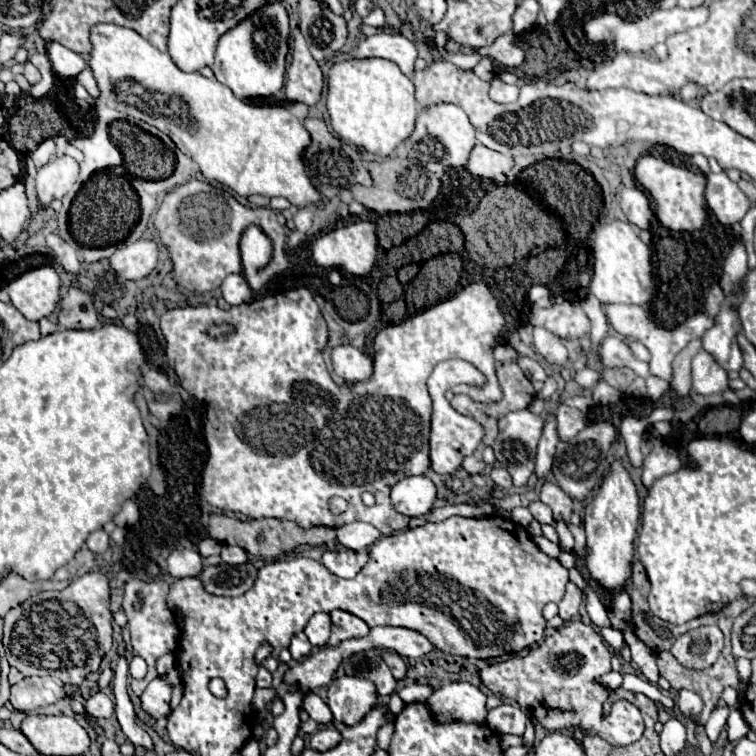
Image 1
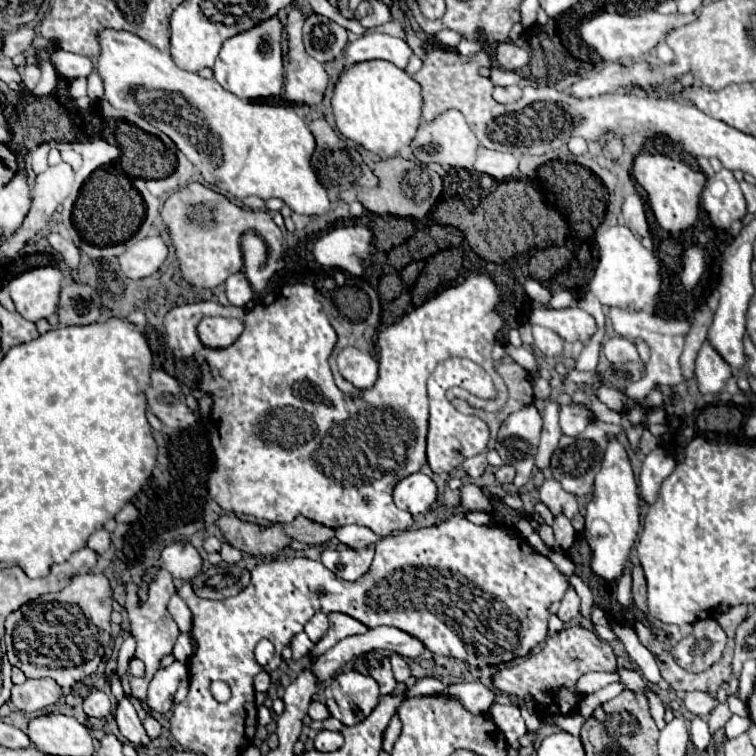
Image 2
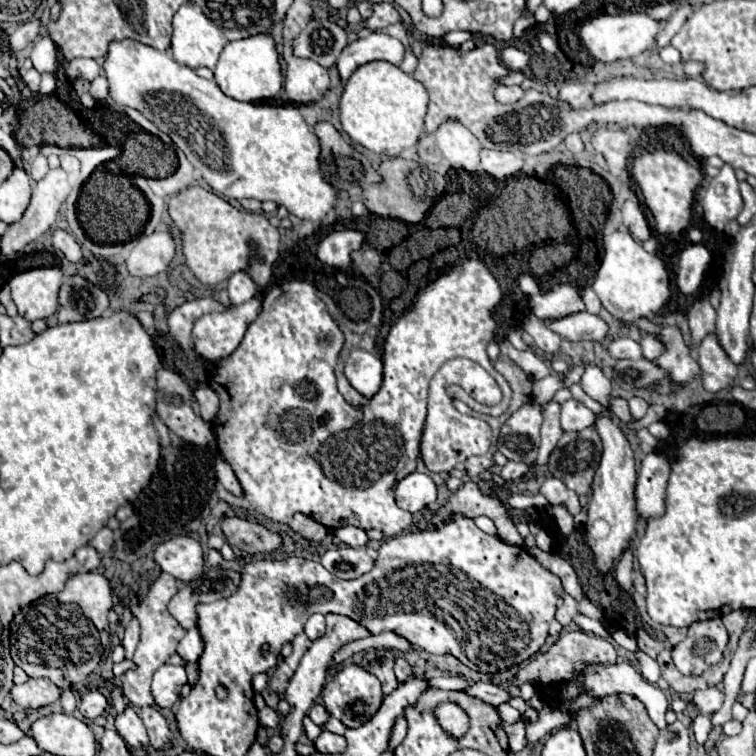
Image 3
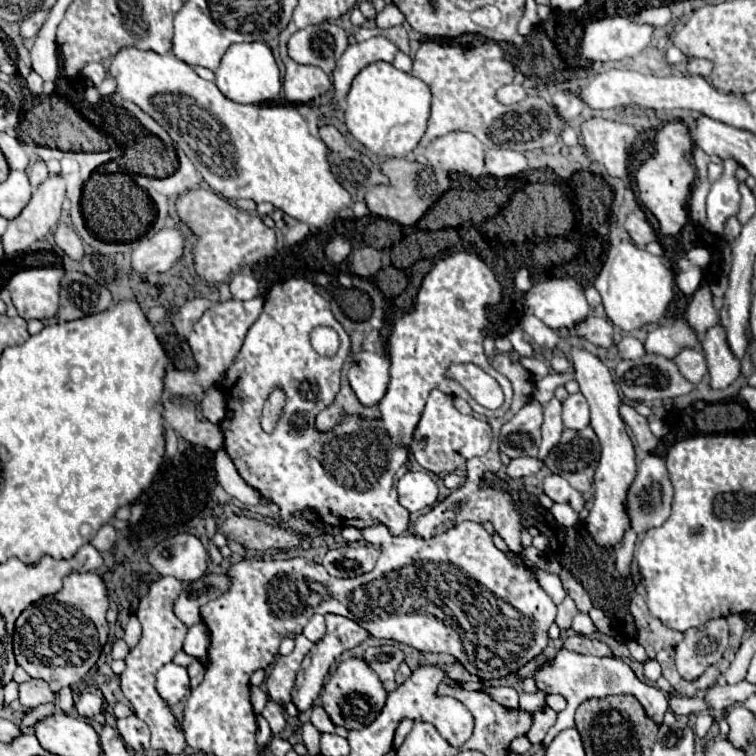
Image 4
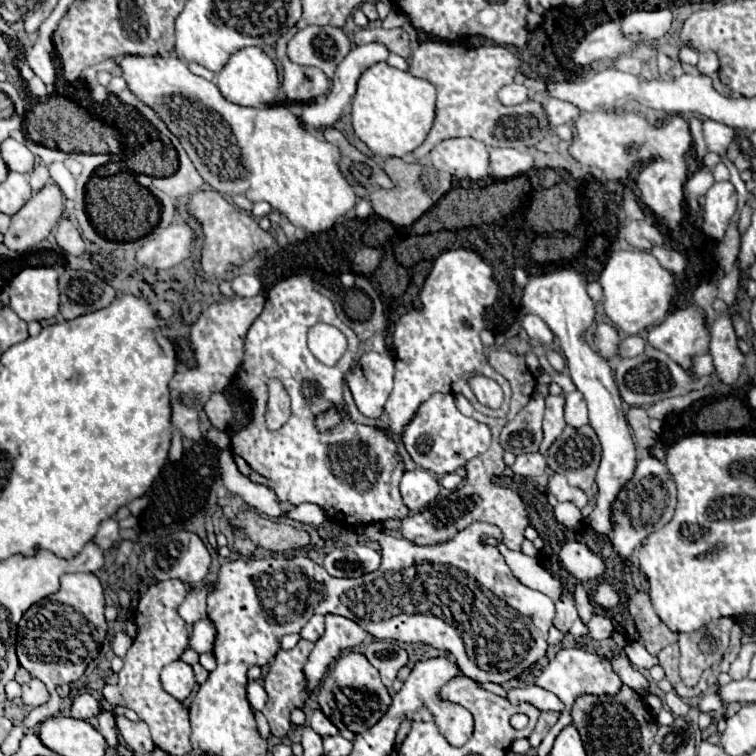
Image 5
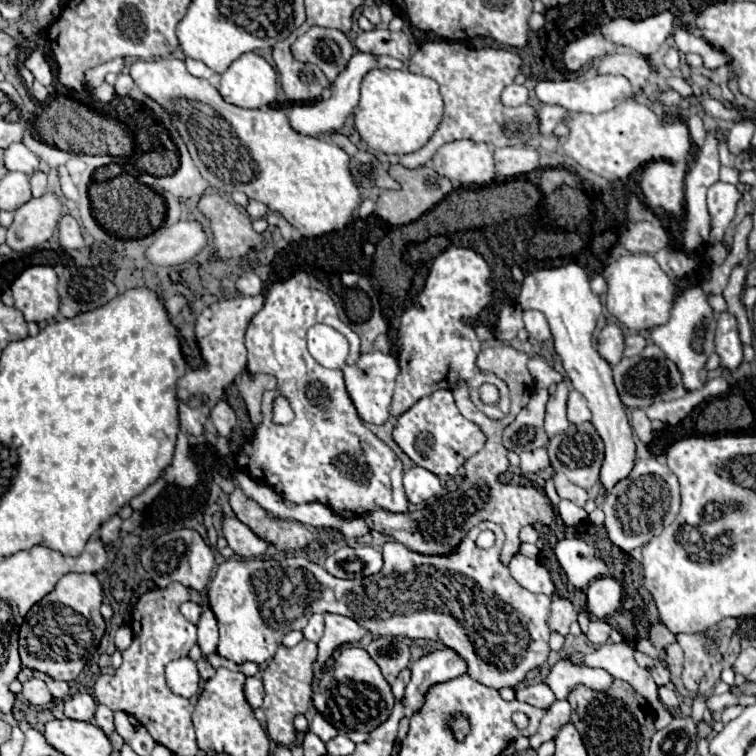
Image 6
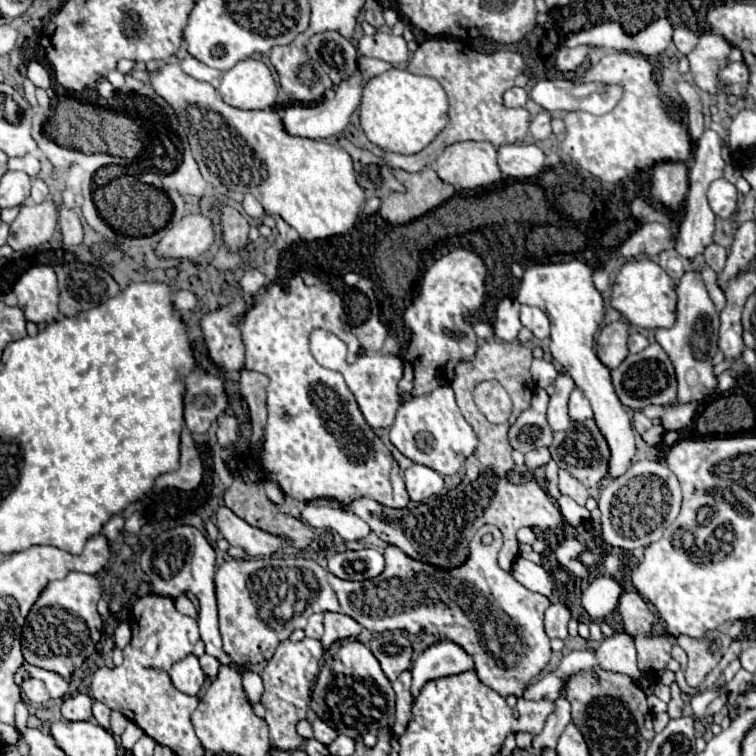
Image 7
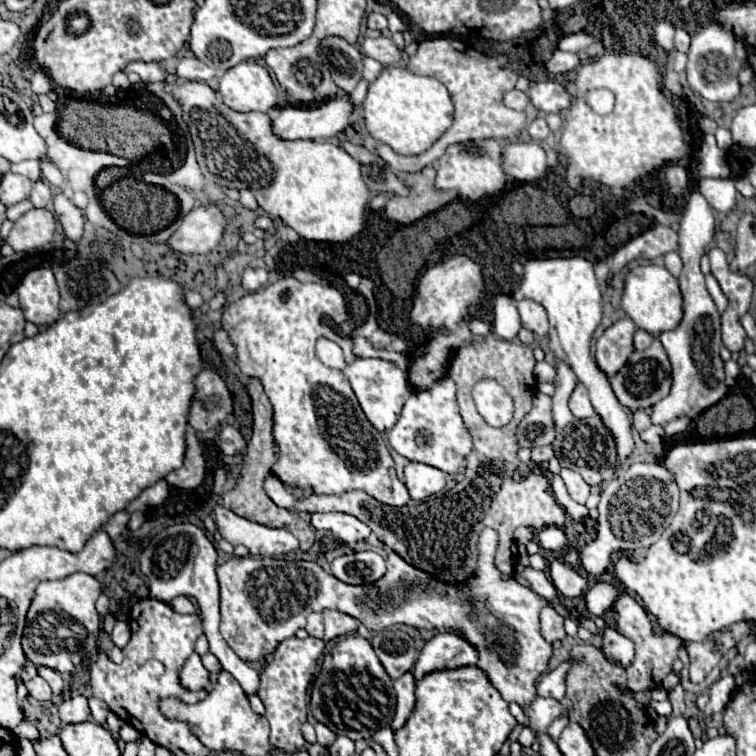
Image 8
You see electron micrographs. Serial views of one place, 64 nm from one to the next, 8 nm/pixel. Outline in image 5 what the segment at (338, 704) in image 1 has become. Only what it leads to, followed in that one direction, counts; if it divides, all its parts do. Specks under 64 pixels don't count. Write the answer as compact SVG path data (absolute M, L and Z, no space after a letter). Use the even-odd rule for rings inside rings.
M346 652L342 654L334 668L324 678L320 690L318 690L318 706L328 716L328 720L338 728L348 728L350 732L362 734L368 728L372 728L390 708L392 698L388 694L388 688L380 680L380 672L368 662L368 658L362 652Z

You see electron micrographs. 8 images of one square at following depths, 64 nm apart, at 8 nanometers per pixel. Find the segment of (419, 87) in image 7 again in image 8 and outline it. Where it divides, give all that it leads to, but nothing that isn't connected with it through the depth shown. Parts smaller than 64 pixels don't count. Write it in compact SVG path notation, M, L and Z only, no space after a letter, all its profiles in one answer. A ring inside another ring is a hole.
M388 66L382 70L382 74L368 86L362 106L366 128L372 138L388 144L394 152L404 156L426 152L452 126L454 114L454 104L444 84L440 84L436 78L420 76L398 66Z

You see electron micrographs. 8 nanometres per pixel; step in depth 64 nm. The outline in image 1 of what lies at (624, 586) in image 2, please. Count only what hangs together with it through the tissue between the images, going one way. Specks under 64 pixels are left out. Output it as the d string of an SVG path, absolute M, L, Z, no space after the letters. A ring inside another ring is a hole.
M620 590L614 598L614 604L612 604L612 612L608 614L610 616L610 622L614 628L628 628L630 626L630 620L632 620L632 614L630 614L630 594L626 590Z

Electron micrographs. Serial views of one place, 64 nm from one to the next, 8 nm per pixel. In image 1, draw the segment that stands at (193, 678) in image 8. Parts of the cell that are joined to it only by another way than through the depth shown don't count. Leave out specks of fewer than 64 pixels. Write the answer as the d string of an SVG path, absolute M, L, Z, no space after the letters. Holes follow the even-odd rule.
M172 668L168 674L154 678L148 688L144 690L144 696L140 696L142 700L142 708L144 712L148 712L154 718L162 718L170 714L170 698L172 698L172 690L174 686L178 686L182 682L182 674L178 668Z

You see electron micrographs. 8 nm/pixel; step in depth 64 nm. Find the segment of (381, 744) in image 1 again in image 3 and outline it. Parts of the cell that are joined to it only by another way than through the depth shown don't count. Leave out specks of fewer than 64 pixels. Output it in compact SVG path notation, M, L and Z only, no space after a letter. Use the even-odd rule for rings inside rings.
M404 718L396 720L396 724L394 724L394 728L392 728L392 736L390 736L390 746L388 746L390 752L406 738L406 732L408 732L408 722L406 722Z

